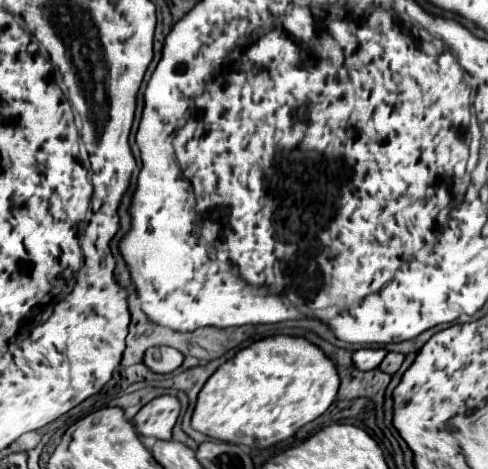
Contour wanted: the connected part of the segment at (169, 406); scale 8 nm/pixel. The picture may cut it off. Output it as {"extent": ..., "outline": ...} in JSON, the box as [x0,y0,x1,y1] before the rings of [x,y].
{"extent":[133,396,179,440],"outline":[[[157,396],[147,402],[133,418],[135,430],[143,436],[171,440],[171,430],[179,416],[179,400],[175,396]]]}

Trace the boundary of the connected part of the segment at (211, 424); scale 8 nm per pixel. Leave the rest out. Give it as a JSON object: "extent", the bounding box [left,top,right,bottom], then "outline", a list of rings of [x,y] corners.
{"extent":[191,336,339,448],"outline":[[[269,336],[221,364],[199,392],[191,426],[215,440],[269,448],[319,418],[335,400],[339,376],[327,354],[297,336]]]}

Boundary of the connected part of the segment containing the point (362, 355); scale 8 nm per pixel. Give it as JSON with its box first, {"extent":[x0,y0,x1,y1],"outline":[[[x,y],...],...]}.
{"extent":[353,348,387,370],"outline":[[[361,348],[357,352],[353,352],[353,364],[359,368],[359,370],[373,370],[377,368],[383,358],[387,356],[387,350],[385,348]]]}

